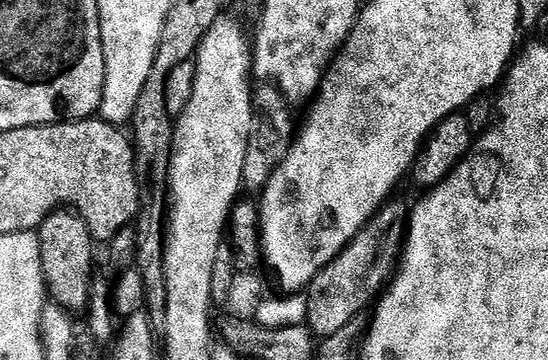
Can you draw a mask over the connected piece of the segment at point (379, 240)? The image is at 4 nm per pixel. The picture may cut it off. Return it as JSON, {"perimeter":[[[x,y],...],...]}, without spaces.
{"perimeter":[[[389,199],[381,205],[360,233],[308,285],[306,326],[312,331],[313,337],[338,334],[338,330],[342,330],[342,326],[346,326],[350,318],[371,309],[377,297],[385,291],[398,264],[410,215],[409,205],[396,199]]]}

